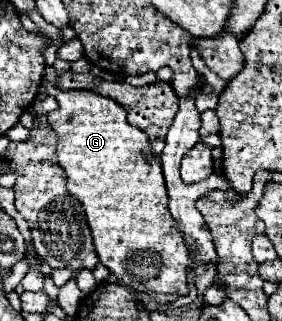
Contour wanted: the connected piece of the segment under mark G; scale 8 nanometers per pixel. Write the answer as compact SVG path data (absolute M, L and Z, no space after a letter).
M49 87L47 93L59 101L59 109L47 113L47 121L57 133L57 163L67 173L69 193L85 207L99 261L117 277L119 283L133 291L147 293L155 299L177 299L187 295L189 251L183 235L177 231L175 221L169 215L161 159L153 155L147 135L129 125L125 109L109 97L93 91L61 91L55 87Z

